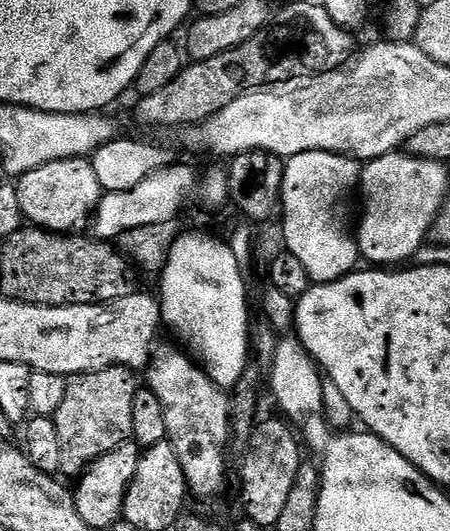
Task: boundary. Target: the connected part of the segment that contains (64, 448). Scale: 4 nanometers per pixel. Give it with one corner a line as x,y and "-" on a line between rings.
113,365
91,373
75,373
67,380
64,403
60,403
60,411
53,415
60,439
63,478
77,478
85,473
91,461
131,440
132,399
136,399
140,387
139,378
137,381
134,377
137,377
135,370

